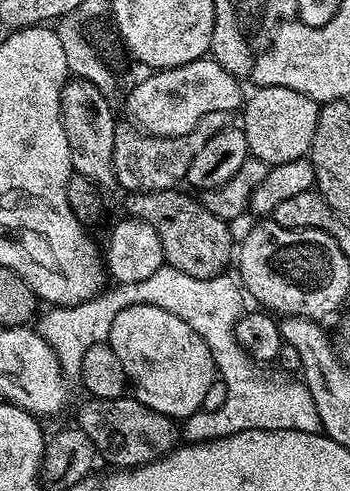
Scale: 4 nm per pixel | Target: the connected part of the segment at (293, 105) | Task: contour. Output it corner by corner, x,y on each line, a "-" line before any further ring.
260,85
254,91
256,93
246,98
241,109
241,128
248,154
261,159
268,167
307,157
317,131
320,102
301,95
301,91
293,91
293,87

